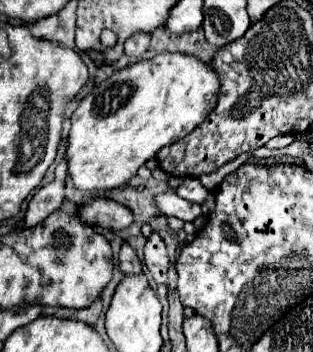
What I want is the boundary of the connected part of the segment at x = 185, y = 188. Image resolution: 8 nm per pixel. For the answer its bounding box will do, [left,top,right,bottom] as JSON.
[176,179,208,203]

